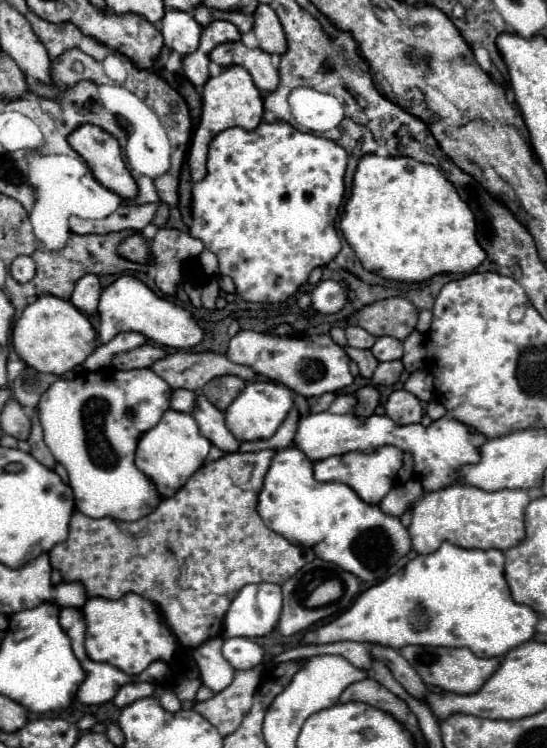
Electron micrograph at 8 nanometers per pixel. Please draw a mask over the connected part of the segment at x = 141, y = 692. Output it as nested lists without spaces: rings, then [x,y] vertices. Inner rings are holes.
[[[138,681],[138,683],[126,683],[118,689],[118,693],[114,695],[114,705],[116,707],[126,707],[128,703],[136,701],[136,699],[142,699],[142,697],[150,697],[154,695],[154,685],[152,683],[146,683],[146,681]]]

